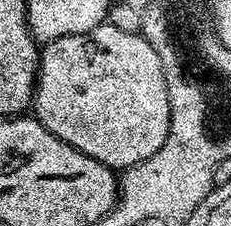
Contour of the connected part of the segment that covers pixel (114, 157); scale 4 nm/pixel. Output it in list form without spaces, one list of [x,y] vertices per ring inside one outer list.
[[[104,23],[88,33],[65,35],[42,46],[35,82],[33,116],[50,133],[57,135],[57,139],[97,159],[97,163],[105,163],[116,171],[126,171],[149,159],[149,155],[161,151],[169,135],[170,110],[163,64],[157,51],[153,51],[142,33],[129,35]]]

